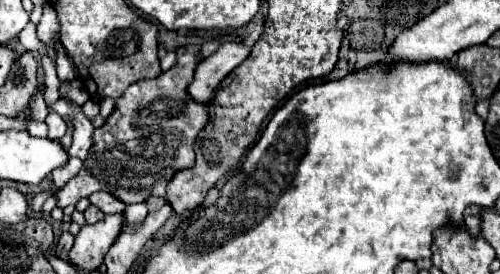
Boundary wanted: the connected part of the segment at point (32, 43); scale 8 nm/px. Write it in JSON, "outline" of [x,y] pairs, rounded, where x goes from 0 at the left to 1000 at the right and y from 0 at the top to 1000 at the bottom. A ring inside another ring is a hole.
{"outline":[[[58,80],[54,102],[38,124],[38,153],[42,153],[42,168],[46,168],[50,182],[58,182],[58,190],[66,190],[66,197],[78,197],[78,182],[90,182],[90,190],[102,204],[102,219],[110,219],[110,182],[94,175],[94,168],[74,139],[74,124],[70,124],[70,88],[66,88],[66,80]]]}

